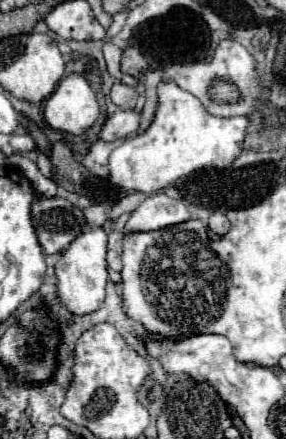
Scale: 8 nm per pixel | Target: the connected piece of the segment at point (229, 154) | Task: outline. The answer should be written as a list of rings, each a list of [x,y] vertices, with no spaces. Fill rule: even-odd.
[[[160,82],[158,84],[158,108],[156,108],[156,116],[152,126],[136,136],[126,140],[122,146],[118,146],[112,154],[110,154],[110,188],[114,188],[114,192],[120,194],[130,194],[130,192],[146,192],[152,194],[160,188],[166,188],[170,182],[188,176],[196,170],[202,168],[226,168],[230,166],[238,156],[240,156],[240,146],[242,140],[248,132],[250,120],[248,118],[214,118],[210,116],[202,104],[198,102],[198,98],[194,98],[190,92],[178,88],[172,82]]]

